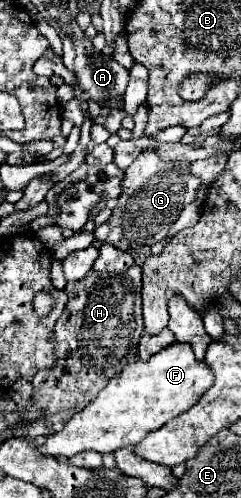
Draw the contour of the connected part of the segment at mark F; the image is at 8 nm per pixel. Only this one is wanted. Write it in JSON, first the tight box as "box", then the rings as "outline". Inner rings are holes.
{"box":[39,342,211,458],"outline":[[[175,342],[163,352],[155,354],[149,362],[133,362],[123,368],[121,374],[97,394],[97,398],[77,412],[61,432],[47,436],[39,446],[39,454],[71,458],[83,450],[95,450],[99,454],[115,452],[117,448],[137,444],[147,432],[157,430],[171,418],[189,410],[201,394],[211,386],[211,372],[205,362],[197,362],[191,346]]]}

